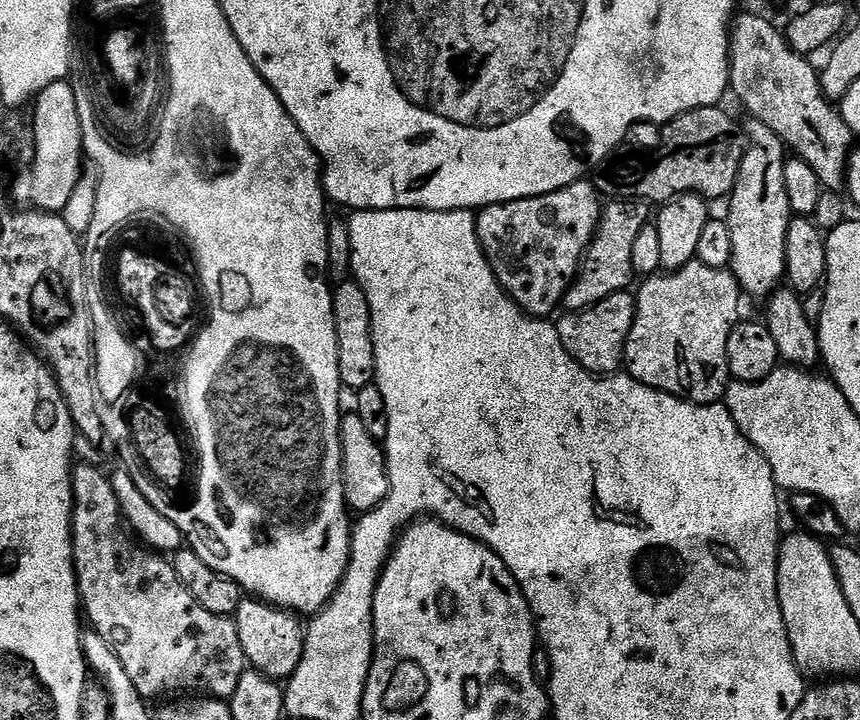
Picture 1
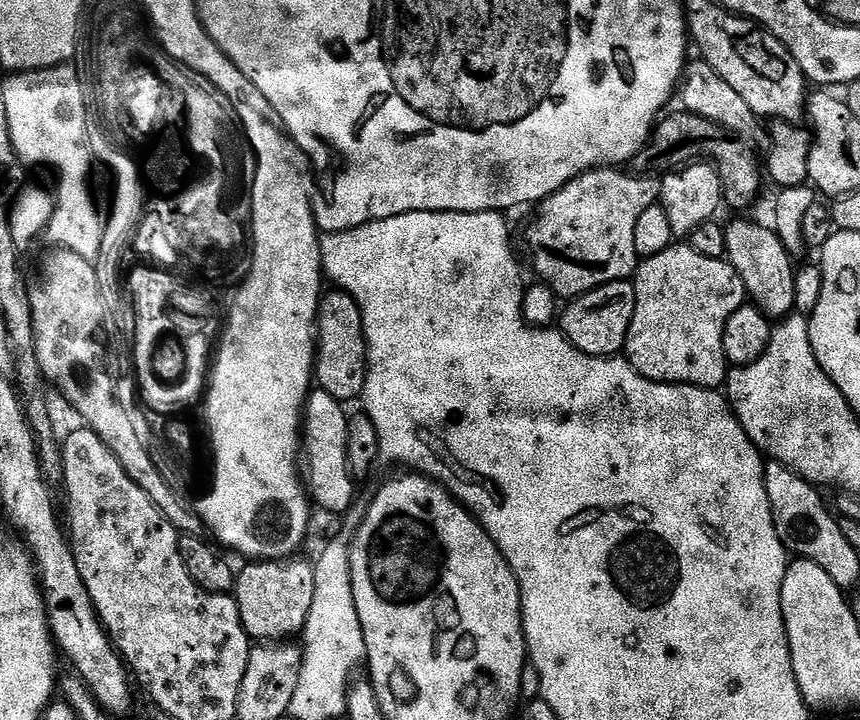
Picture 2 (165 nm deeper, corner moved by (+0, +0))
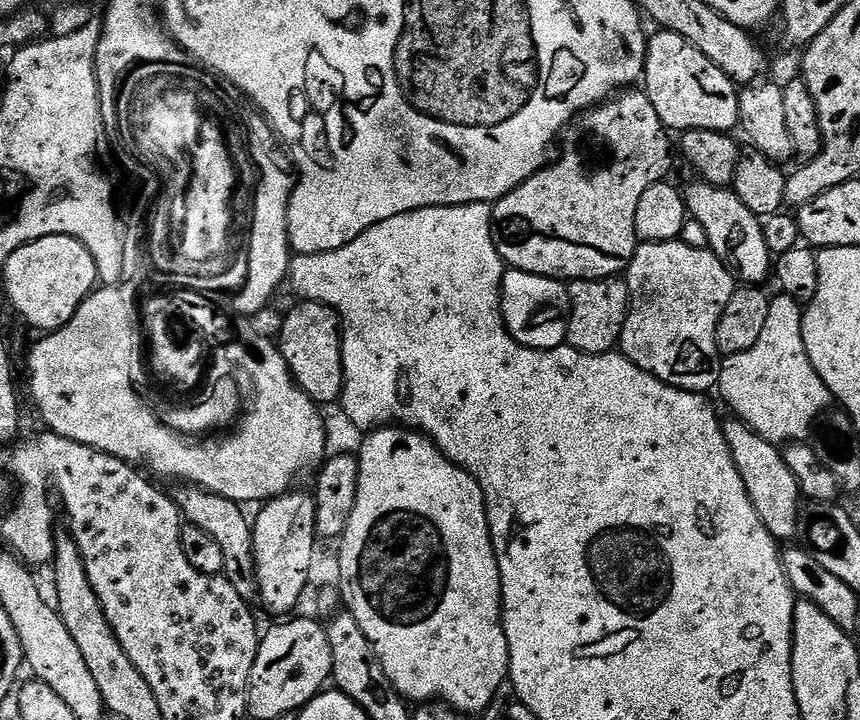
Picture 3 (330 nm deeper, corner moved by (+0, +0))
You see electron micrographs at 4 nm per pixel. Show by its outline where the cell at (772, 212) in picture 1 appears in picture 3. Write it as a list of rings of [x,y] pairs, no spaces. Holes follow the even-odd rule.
[[[667,30],[657,32],[660,33],[656,37],[653,35],[648,42],[642,88],[648,93],[650,102],[654,102],[654,110],[658,110],[658,118],[662,118],[664,127],[676,134],[683,134],[691,128],[731,133],[740,123],[740,92],[736,81],[718,70],[718,66],[714,66],[702,50],[682,38],[682,34]]]

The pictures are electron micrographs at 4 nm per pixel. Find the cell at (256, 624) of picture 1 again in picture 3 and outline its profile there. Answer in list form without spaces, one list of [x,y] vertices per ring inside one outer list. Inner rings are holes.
[[[293,490],[267,501],[264,508],[254,516],[252,524],[252,541],[254,542],[254,558],[256,559],[256,591],[259,603],[264,603],[268,612],[273,612],[276,618],[284,618],[296,608],[296,603],[304,596],[308,588],[308,575],[312,572],[312,555],[316,552],[316,501],[301,490]]]

